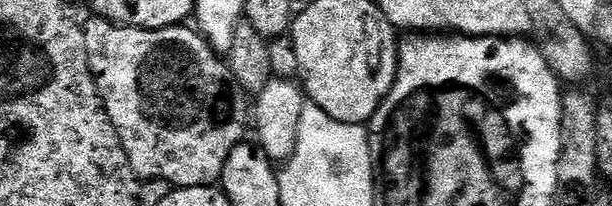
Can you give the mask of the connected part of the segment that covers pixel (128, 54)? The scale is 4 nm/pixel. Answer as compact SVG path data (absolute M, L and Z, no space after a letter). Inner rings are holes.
M91 17L91 20L86 20L83 32L85 33L85 49L87 50L87 60L89 61L89 69L91 70L91 76L95 79L95 87L99 90L100 97L103 98L103 108L107 111L107 116L111 119L111 124L115 127L115 132L119 135L119 140L123 142L123 148L125 153L129 157L129 165L135 171L135 174L139 176L140 180L160 179L161 181L167 181L171 183L172 188L178 189L180 187L214 187L222 180L223 170L225 169L225 161L229 157L229 153L233 153L233 149L238 143L244 142L246 131L249 131L249 99L244 91L239 88L237 81L233 77L231 68L227 66L226 62L212 49L210 43L203 38L202 34L198 30L192 29L190 26L180 25L178 27L166 27L165 29L157 29L156 31L150 31L144 27L120 27L118 23L110 23L107 19L101 19L98 17Z

